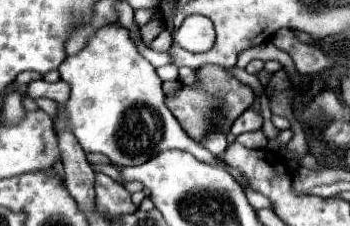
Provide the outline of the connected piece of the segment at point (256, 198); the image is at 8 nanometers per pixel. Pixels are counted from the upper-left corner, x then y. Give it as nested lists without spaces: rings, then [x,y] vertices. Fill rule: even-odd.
[[[247,190],[247,200],[249,204],[259,210],[259,208],[273,208],[273,204],[269,202],[269,198],[265,198],[263,194],[253,194],[253,190]]]

